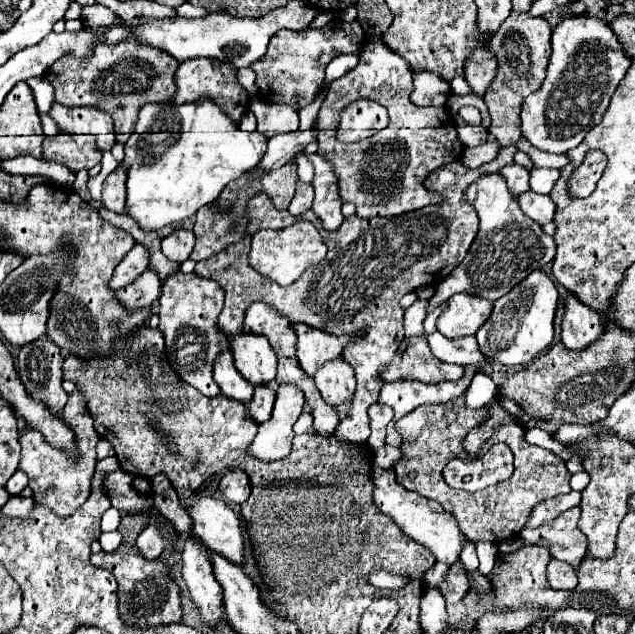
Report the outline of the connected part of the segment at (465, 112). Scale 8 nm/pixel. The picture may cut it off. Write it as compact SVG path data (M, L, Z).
M462 107L460 109L460 117L468 125L482 125L482 117L480 117L480 109L478 107Z

